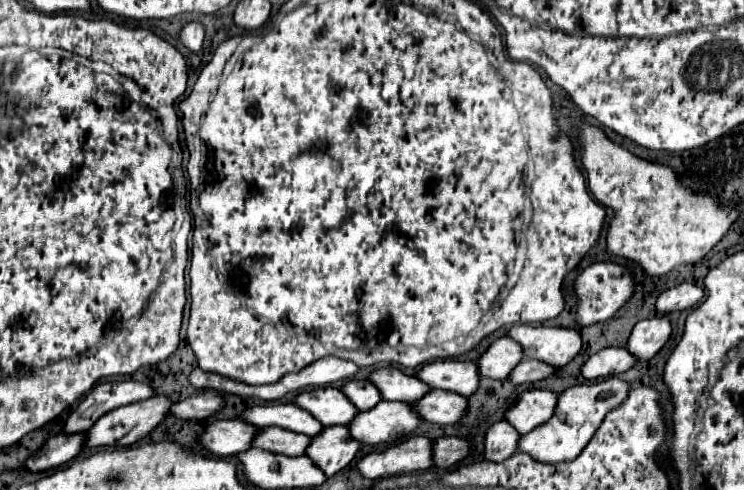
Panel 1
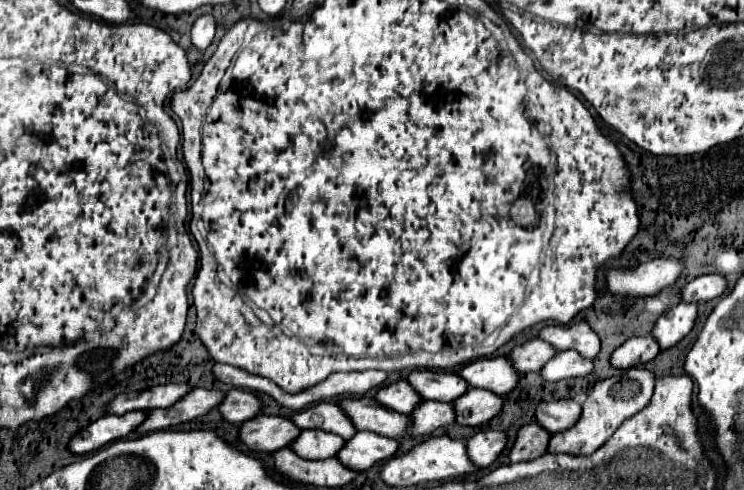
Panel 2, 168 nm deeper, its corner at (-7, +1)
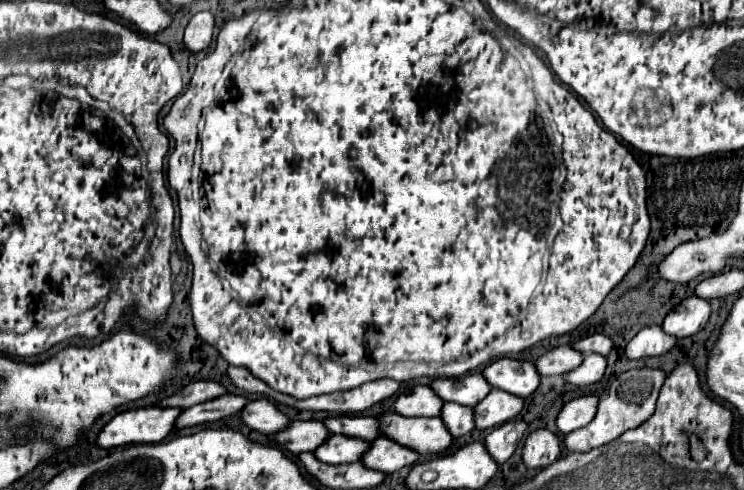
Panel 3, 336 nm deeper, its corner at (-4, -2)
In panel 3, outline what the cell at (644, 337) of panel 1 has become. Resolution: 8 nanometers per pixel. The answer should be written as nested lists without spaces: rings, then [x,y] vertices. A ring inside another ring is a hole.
[[[691,296],[675,306],[663,320],[663,332],[675,338],[685,338],[697,334],[709,320],[711,306],[707,300]]]

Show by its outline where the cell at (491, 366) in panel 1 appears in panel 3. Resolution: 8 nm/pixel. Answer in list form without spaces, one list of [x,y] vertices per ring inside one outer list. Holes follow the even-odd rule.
[[[557,346],[549,352],[545,352],[541,358],[535,360],[535,368],[541,376],[561,376],[573,368],[577,368],[583,360],[583,354],[569,348],[569,346]]]

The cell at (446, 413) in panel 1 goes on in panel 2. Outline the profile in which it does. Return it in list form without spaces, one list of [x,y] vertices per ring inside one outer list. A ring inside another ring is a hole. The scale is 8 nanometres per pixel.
[[[470,389],[468,393],[464,393],[454,401],[458,423],[470,427],[490,421],[502,411],[502,407],[504,407],[504,397],[488,389]]]

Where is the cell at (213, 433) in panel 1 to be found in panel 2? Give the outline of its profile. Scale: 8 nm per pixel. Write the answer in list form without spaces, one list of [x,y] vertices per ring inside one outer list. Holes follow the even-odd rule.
[[[258,415],[246,423],[242,423],[240,437],[242,441],[254,451],[268,451],[274,453],[278,449],[288,447],[296,441],[302,429],[286,419],[286,417],[272,417],[272,415]]]

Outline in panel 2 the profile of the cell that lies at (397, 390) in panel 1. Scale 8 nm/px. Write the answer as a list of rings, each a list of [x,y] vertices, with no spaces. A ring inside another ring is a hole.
[[[412,371],[408,381],[424,399],[444,403],[456,401],[470,389],[470,385],[452,371]]]

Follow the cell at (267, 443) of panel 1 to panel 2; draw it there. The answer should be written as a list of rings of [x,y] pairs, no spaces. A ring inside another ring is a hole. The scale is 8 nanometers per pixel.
[[[308,429],[290,445],[304,459],[330,459],[336,457],[344,447],[344,439],[334,433],[324,433],[320,429]]]

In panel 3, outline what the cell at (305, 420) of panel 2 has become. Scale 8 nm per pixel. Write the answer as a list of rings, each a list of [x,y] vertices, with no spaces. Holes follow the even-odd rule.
[[[329,416],[323,420],[323,424],[331,434],[343,434],[361,440],[375,440],[379,436],[377,418],[369,416]]]

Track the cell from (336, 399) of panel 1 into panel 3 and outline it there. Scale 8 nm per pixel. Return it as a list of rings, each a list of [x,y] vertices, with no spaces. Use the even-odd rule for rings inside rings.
[[[385,410],[379,414],[381,436],[413,448],[419,454],[437,454],[451,444],[451,434],[443,426],[441,418],[407,418]]]

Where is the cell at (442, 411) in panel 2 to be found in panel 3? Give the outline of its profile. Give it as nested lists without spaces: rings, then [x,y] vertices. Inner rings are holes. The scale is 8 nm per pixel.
[[[445,402],[439,418],[443,420],[443,424],[451,432],[451,436],[463,436],[473,430],[473,410],[467,406]]]

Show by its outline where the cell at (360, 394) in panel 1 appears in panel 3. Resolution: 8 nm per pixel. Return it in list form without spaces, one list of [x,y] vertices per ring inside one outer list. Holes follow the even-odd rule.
[[[413,386],[393,400],[393,408],[401,416],[439,416],[441,398],[429,386]]]

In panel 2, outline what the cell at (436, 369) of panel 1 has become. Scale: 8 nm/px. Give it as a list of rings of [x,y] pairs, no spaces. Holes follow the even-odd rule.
[[[488,357],[472,361],[462,367],[460,377],[464,377],[472,387],[488,389],[498,395],[508,395],[520,383],[520,373],[514,369],[508,357]]]

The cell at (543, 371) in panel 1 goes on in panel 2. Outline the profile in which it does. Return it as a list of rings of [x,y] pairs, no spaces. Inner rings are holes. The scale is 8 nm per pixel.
[[[560,351],[548,365],[542,369],[544,381],[560,381],[572,377],[586,377],[594,369],[594,361],[582,357],[576,351]]]

